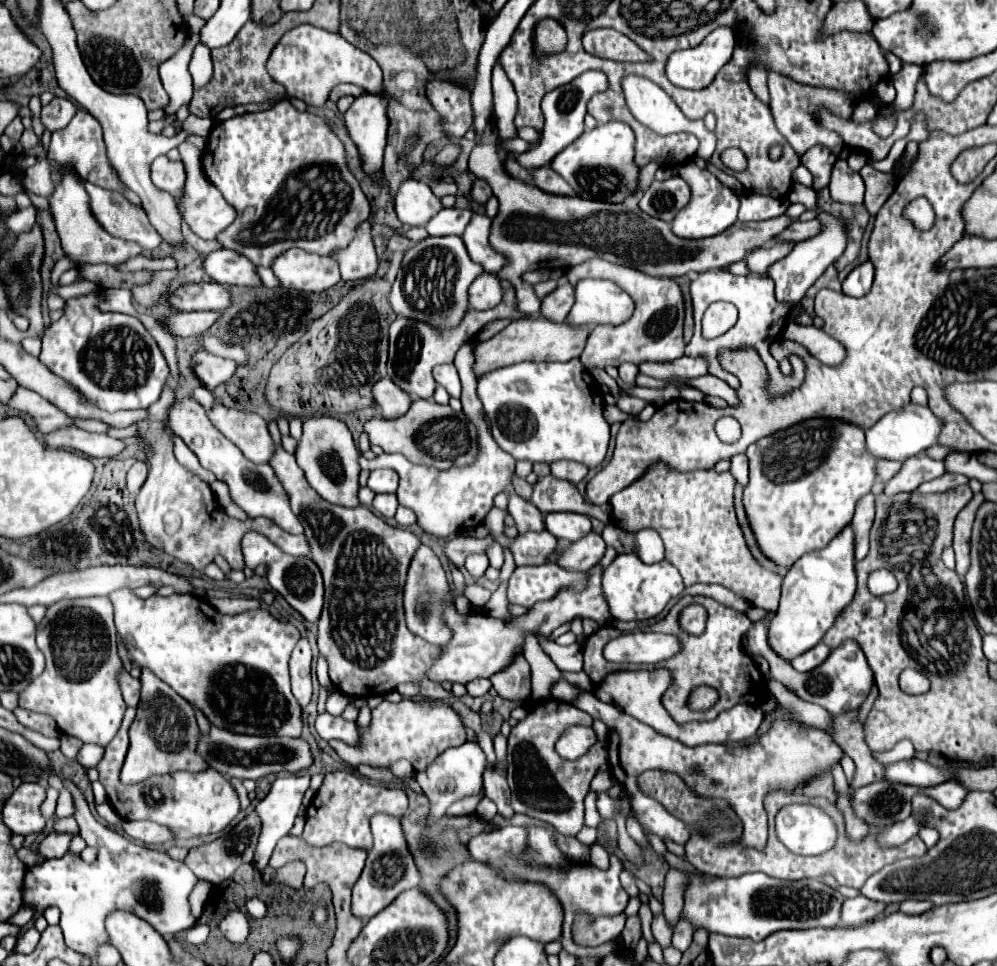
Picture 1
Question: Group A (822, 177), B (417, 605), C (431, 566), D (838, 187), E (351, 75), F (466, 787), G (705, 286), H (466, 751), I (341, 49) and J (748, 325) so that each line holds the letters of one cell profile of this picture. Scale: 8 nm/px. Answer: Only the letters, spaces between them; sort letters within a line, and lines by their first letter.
A
B C
D
E I
F H
G J

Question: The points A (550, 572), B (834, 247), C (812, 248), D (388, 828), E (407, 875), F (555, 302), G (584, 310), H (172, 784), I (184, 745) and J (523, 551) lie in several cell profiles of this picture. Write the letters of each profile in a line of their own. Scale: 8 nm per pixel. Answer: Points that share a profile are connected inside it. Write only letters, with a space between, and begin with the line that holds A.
A
B C
D E
F
G
H
I
J

